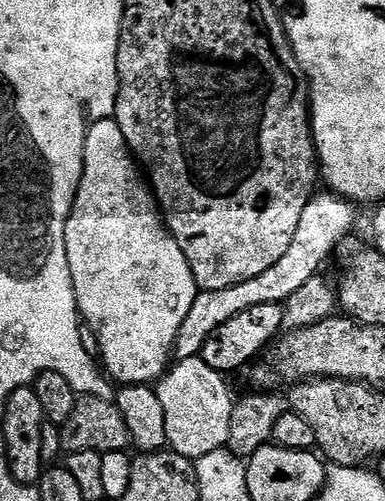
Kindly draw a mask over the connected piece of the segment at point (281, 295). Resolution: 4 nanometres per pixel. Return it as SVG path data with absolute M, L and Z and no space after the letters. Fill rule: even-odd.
M332 192L324 193L318 193L307 204L295 240L291 248L287 248L279 264L271 264L271 268L267 268L263 276L255 276L255 280L247 280L231 288L201 290L198 293L195 304L191 304L191 312L187 312L187 320L177 337L175 354L178 359L198 357L201 349L207 344L211 332L215 332L215 328L220 328L222 324L227 324L231 316L239 316L239 312L247 308L255 308L259 304L268 302L284 304L291 295L299 292L299 288L303 288L303 284L307 284L307 280L318 277L320 270L317 269L328 258L331 258L344 238L354 233L353 225L357 222L357 214L353 211L355 206L352 201Z

